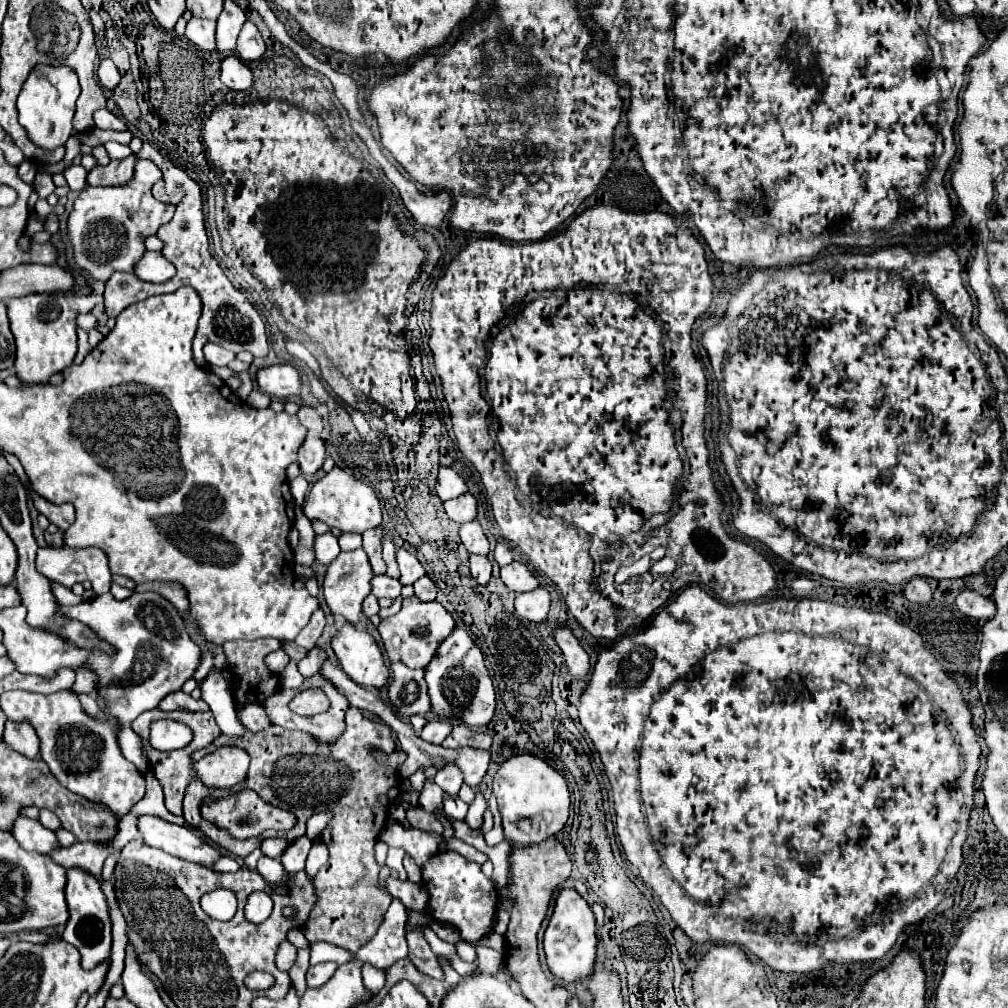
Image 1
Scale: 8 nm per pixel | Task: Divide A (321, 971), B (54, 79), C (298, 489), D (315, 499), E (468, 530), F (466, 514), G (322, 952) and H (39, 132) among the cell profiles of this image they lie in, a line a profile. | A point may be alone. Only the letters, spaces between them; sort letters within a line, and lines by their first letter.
A
B H
C
D
E
F
G

